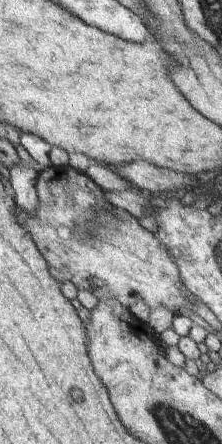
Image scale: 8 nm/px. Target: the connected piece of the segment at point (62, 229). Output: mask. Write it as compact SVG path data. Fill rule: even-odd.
M69 165L41 169L35 182L40 203L38 210L34 216L30 216L16 205L18 220L34 236L34 241L43 259L46 259L52 276L69 277L57 279L60 285L64 281L73 282L78 290L93 292L99 300L115 298L129 309L135 303L145 303L151 310L159 306L166 307L173 315L181 315L183 309L191 310L190 303L187 302L191 293L181 279L180 269L172 253L165 245L156 245L155 233L143 228L138 218L107 201L106 190L101 190L86 174Z

